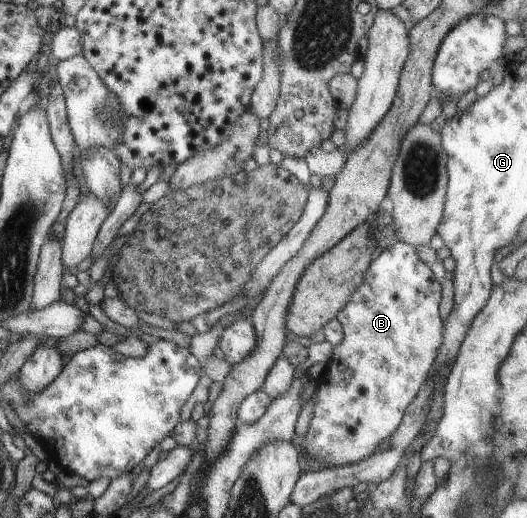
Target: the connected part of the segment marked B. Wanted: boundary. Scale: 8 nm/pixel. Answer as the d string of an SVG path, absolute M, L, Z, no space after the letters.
M395 241L395 243L391 244L387 249L376 252L373 259L369 262L367 269L364 271L361 283L351 294L348 302L337 312L336 318L342 325L342 338L338 344L332 347L333 355L330 356L333 357L333 361L335 361L337 365L343 365L343 369L349 371L351 379L357 379L357 381L353 381L353 385L357 385L357 391L359 391L359 393L333 393L333 391L329 391L329 393L323 393L322 396L317 393L312 399L312 414L309 418L302 443L306 453L313 462L318 461L318 463L322 464L325 468L336 468L347 464L354 464L375 453L375 447L379 445L379 441L383 441L385 437L389 437L392 434L392 431L395 431L395 428L401 421L405 407L407 407L407 404L415 397L419 386L428 377L432 369L432 363L435 361L437 355L437 348L441 343L442 323L437 310L440 299L439 284L440 282L433 276L431 268L419 259L415 247L412 245Z

